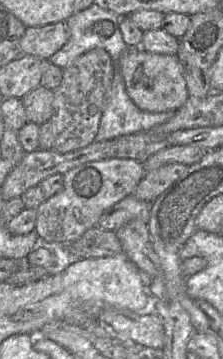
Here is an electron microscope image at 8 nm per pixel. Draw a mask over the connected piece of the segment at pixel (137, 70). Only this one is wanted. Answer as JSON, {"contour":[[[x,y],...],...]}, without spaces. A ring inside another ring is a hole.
{"contour":[[[141,47],[128,48],[120,57],[120,72],[128,96],[142,111],[175,112],[189,98],[183,67],[177,55],[151,53]]]}

